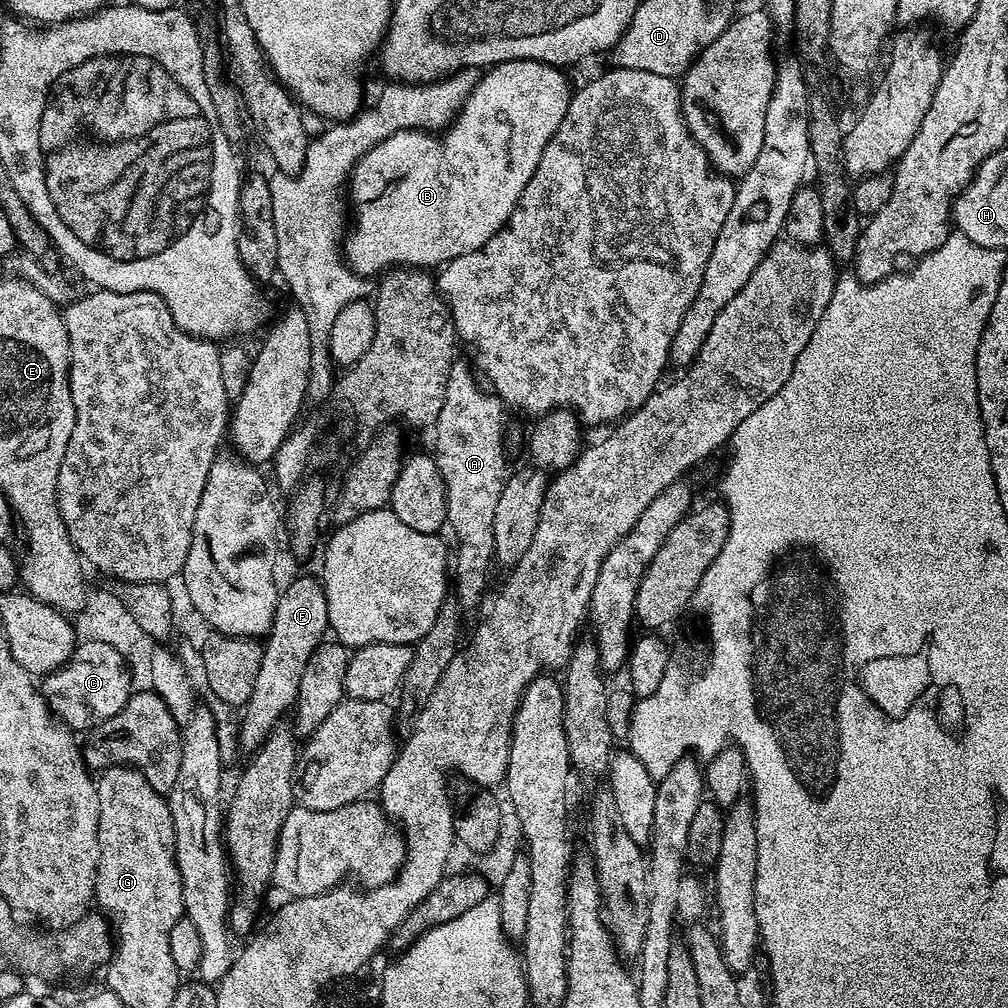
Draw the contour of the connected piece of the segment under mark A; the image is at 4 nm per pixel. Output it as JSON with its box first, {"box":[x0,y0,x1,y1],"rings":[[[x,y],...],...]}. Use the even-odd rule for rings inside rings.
{"box":[434,362,510,614],"rings":[[[463,362],[453,364],[450,378],[446,382],[446,402],[442,402],[442,414],[438,414],[434,425],[434,459],[444,479],[448,507],[447,527],[452,528],[457,540],[456,548],[454,544],[454,598],[459,602],[460,611],[464,614],[474,611],[484,600],[484,591],[488,588],[488,571],[494,568],[494,509],[498,507],[504,481],[510,476],[508,460],[504,457],[505,405],[498,396],[487,391],[484,393],[480,389],[481,381],[477,373],[469,368]]]}

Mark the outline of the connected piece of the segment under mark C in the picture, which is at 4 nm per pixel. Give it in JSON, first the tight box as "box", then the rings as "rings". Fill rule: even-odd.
{"box":[42,640,134,730],"rings":[[[80,640],[70,659],[42,680],[42,691],[56,719],[67,728],[91,730],[114,718],[134,691],[131,674],[122,654],[105,642]]]}

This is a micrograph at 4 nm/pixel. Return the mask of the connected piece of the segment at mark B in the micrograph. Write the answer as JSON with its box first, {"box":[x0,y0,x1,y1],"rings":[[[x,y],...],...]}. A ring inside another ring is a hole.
{"box":[342,60,573,278],"rings":[[[507,60],[501,64],[491,65],[479,77],[456,119],[439,134],[433,134],[431,131],[394,133],[365,153],[354,165],[350,177],[350,187],[352,186],[350,231],[342,244],[342,256],[347,267],[361,278],[376,275],[379,277],[397,266],[436,270],[462,254],[470,254],[486,246],[486,242],[490,242],[490,238],[494,238],[494,234],[502,230],[510,214],[514,214],[514,206],[518,206],[518,198],[522,198],[522,190],[526,190],[526,182],[530,182],[530,178],[534,178],[534,170],[538,170],[538,158],[542,158],[542,150],[546,150],[546,142],[554,138],[554,130],[558,130],[558,126],[562,126],[562,118],[566,118],[566,110],[572,100],[573,89],[568,88],[568,80],[560,72],[563,71],[557,65],[543,64],[540,60]]]}

